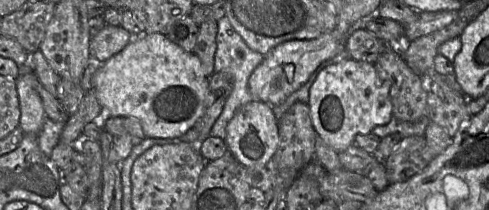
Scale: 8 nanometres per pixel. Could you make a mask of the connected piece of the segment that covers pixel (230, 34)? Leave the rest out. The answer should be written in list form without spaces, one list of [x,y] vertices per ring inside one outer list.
[[[227,16],[222,17],[218,22],[215,52],[215,72],[227,73],[232,79],[232,91],[228,96],[222,113],[214,123],[211,135],[221,139],[226,138],[226,128],[236,111],[244,104],[258,100],[249,90],[248,81],[252,72],[262,62],[264,56],[250,49],[242,37],[235,31]]]

